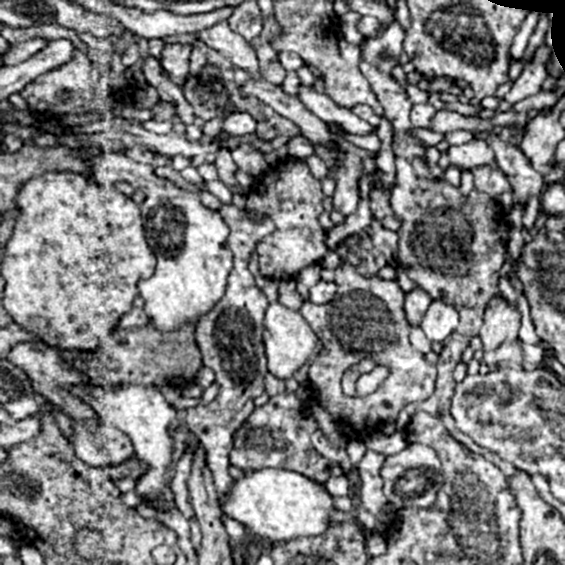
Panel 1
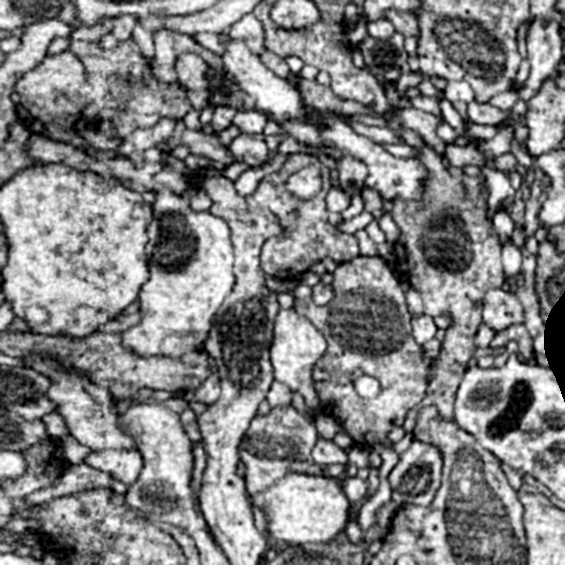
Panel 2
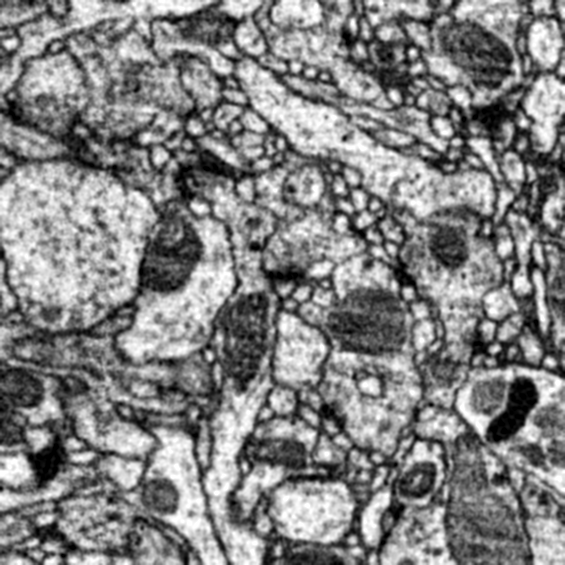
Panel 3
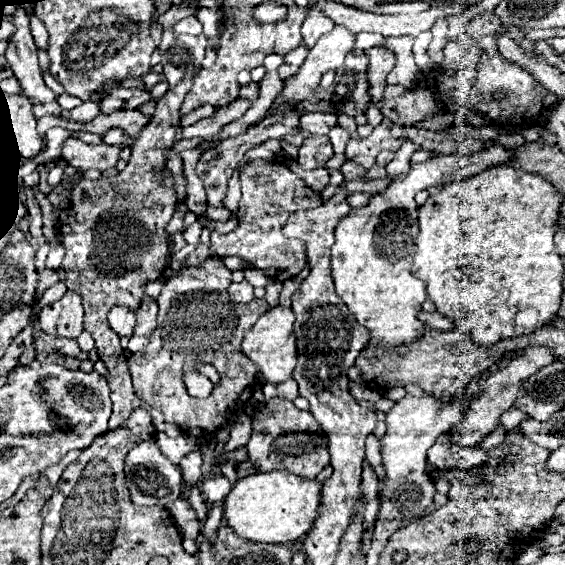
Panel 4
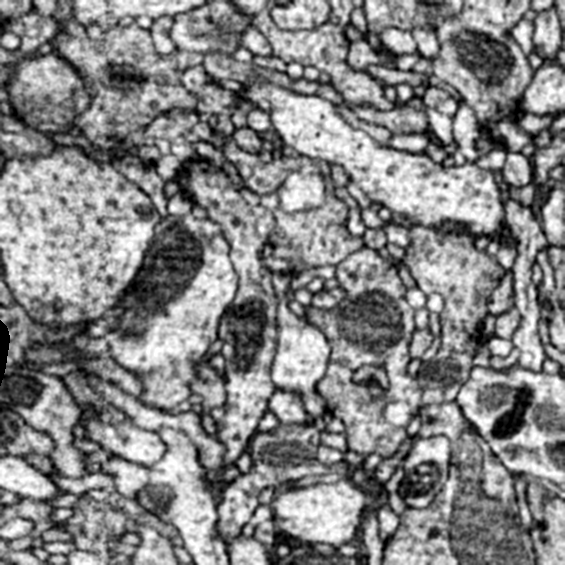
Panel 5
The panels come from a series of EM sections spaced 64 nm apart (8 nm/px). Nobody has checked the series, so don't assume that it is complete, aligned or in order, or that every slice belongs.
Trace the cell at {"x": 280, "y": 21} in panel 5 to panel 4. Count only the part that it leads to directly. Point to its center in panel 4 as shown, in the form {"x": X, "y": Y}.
{"x": 274, "y": 12}

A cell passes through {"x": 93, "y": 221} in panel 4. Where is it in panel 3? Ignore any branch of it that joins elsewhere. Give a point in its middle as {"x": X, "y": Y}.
{"x": 446, "y": 261}

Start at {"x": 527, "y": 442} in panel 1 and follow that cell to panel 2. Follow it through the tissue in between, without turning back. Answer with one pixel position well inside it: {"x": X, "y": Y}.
{"x": 527, "y": 416}

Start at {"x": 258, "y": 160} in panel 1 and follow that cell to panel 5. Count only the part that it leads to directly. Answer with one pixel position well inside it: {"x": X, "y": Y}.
{"x": 247, "y": 140}

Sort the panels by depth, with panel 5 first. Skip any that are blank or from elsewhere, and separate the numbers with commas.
5, 3, 2, 4, 1

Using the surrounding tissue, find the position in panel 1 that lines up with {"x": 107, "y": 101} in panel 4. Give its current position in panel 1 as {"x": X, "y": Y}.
{"x": 457, "y": 101}

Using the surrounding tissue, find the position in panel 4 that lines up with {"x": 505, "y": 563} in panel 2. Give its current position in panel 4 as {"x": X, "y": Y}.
{"x": 59, "y": 563}

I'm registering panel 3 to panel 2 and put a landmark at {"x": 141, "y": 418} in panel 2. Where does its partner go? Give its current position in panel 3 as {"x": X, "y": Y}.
{"x": 141, "y": 418}

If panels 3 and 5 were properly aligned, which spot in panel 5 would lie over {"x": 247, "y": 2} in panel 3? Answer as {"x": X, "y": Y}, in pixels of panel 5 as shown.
{"x": 247, "y": 2}

